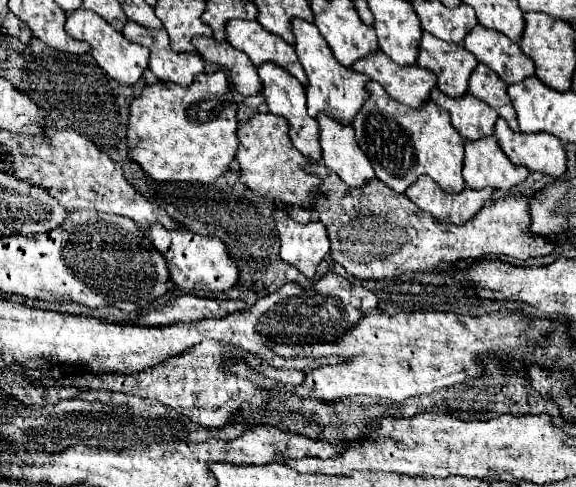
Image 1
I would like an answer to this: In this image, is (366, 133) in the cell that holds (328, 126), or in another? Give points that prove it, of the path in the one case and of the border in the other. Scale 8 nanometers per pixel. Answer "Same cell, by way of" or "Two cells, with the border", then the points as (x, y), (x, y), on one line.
Two cells, with the border (351, 124), (354, 127), (357, 143), (359, 144), (361, 151), (365, 153), (367, 159), (371, 162), (376, 178)

